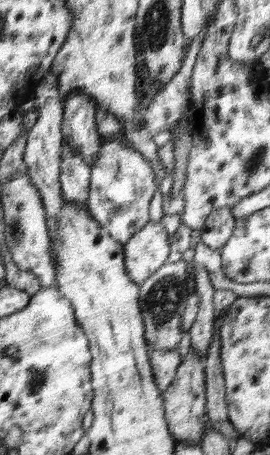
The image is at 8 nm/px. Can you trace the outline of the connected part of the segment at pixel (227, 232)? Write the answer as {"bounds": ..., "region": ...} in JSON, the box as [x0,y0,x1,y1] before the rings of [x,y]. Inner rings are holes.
{"bounds":[200,207,236,250],"region":[[[222,207],[221,210],[214,211],[200,229],[202,243],[213,250],[221,249],[232,235],[235,221],[236,219],[228,207]]]}

